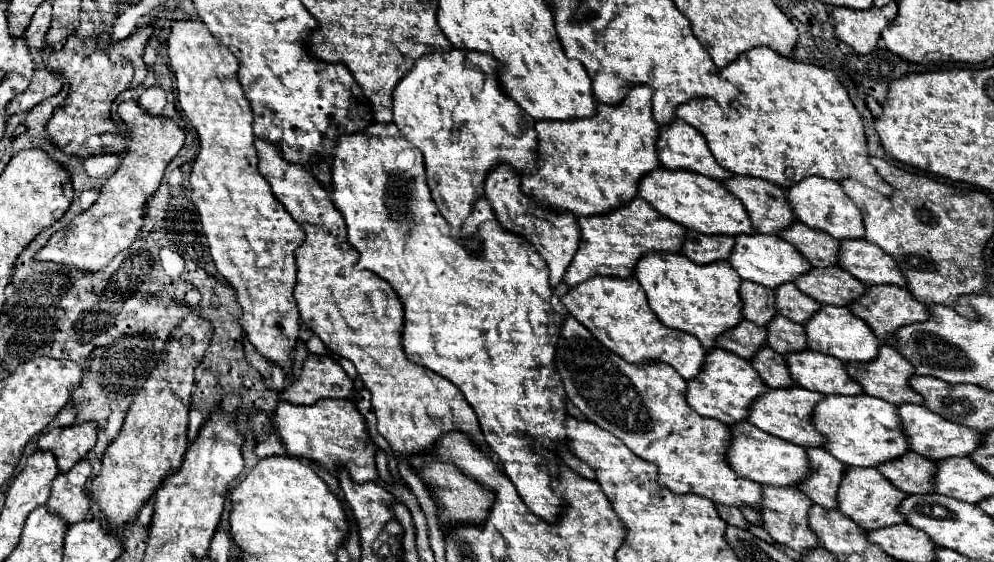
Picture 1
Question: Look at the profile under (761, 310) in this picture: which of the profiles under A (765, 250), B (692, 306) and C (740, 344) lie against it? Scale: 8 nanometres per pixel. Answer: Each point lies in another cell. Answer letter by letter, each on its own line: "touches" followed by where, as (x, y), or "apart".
A: touches (758, 283)
B: touches (740, 299)
C: touches (754, 322)

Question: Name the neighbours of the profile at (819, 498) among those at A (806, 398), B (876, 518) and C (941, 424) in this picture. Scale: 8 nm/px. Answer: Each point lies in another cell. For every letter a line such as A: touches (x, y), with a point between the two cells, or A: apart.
A: touches (814, 446)
B: touches (837, 488)
C: apart

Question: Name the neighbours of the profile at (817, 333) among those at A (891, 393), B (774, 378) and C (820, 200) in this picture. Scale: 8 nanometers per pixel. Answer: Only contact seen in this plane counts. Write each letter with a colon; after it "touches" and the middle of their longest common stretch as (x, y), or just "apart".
A: touches (865, 361)
B: apart
C: apart

